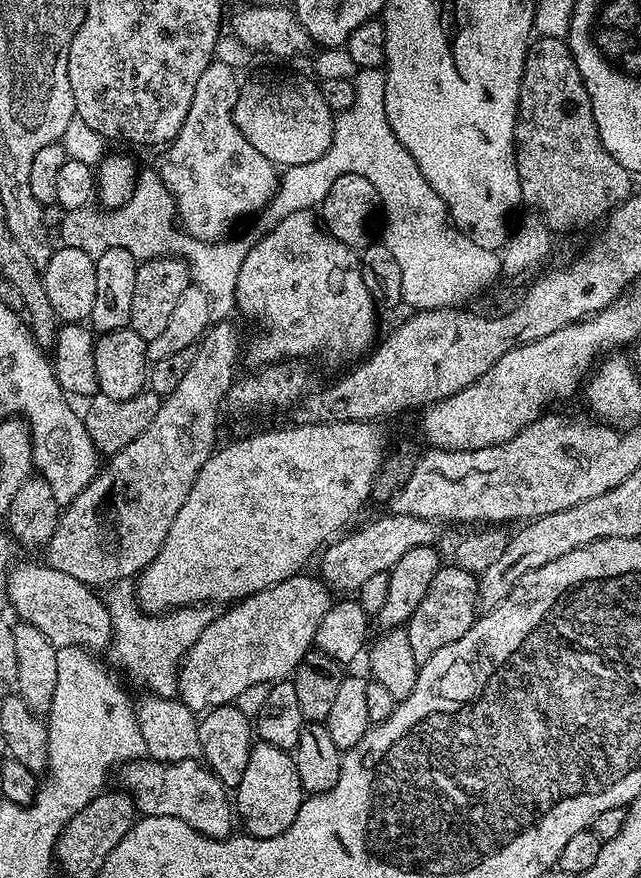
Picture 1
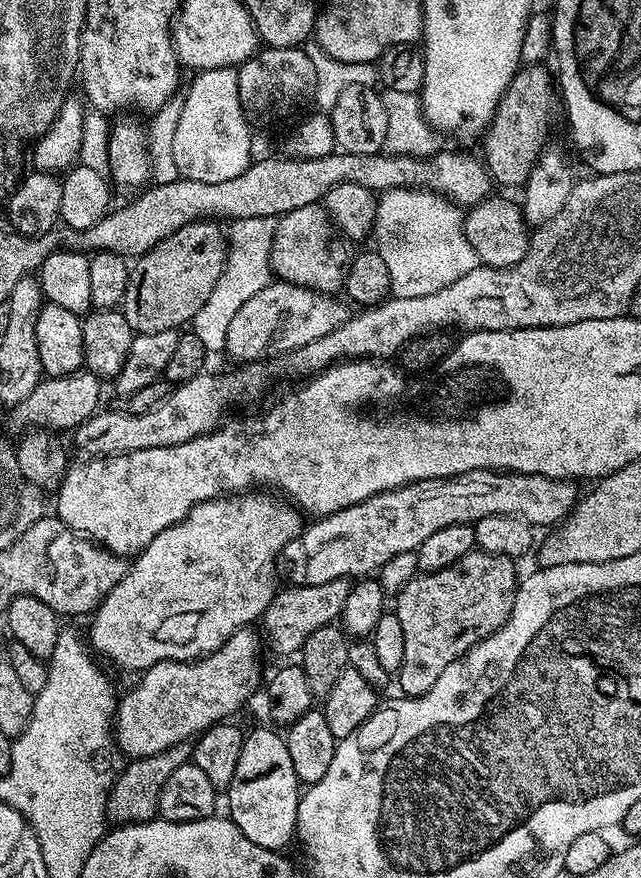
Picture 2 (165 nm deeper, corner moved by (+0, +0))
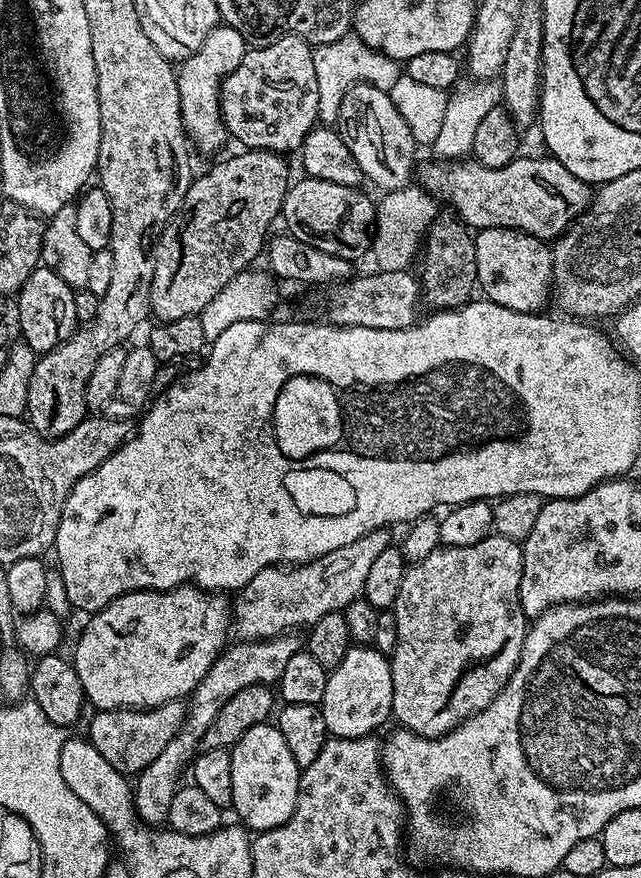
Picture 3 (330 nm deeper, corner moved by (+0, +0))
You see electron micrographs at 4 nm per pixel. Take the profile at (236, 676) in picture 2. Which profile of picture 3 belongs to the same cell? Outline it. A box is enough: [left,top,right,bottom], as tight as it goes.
[86,700,186,774]

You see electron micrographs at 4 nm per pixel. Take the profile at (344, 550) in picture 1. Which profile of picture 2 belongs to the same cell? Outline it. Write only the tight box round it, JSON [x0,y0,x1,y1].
[262,579,350,656]

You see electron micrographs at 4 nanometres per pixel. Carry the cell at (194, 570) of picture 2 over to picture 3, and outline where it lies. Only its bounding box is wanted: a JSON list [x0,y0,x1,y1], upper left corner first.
[70,586,230,710]

